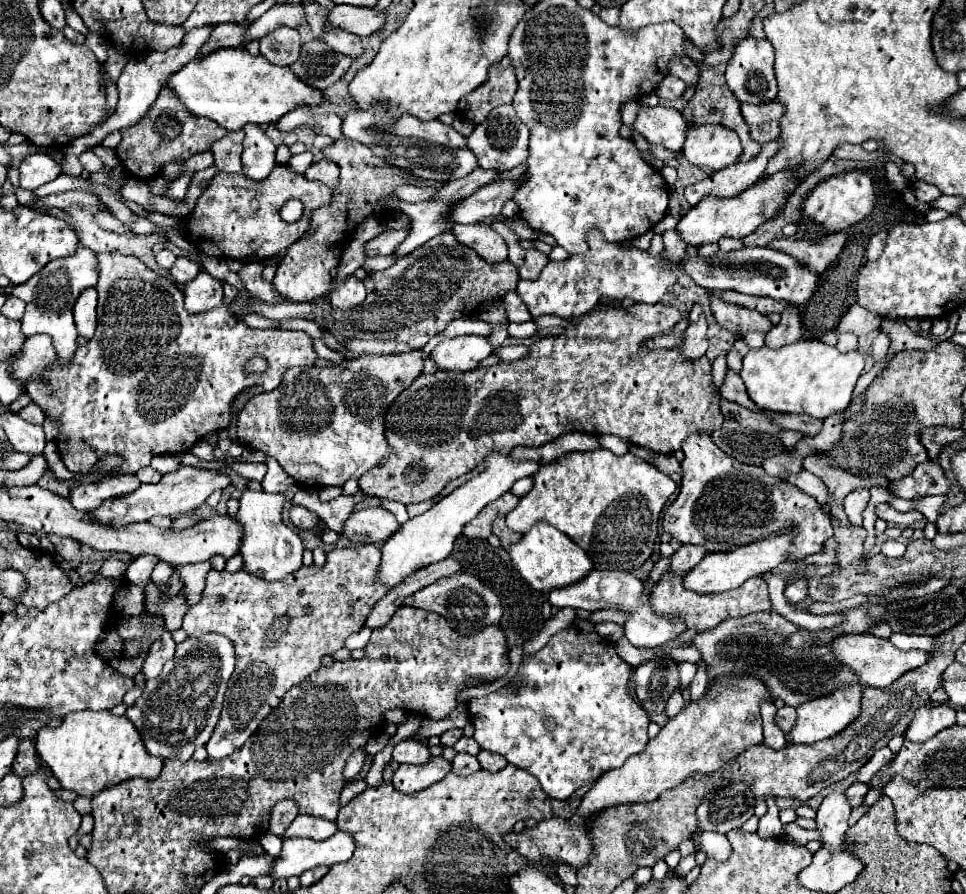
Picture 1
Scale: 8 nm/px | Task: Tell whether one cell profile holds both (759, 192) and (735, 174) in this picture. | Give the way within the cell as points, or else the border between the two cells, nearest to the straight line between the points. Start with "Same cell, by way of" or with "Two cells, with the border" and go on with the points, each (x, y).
Two cells, with the border (692, 207), (698, 205), (707, 196), (722, 199), (737, 197), (742, 191), (749, 189), (749, 186), (754, 185), (754, 183), (760, 180)

